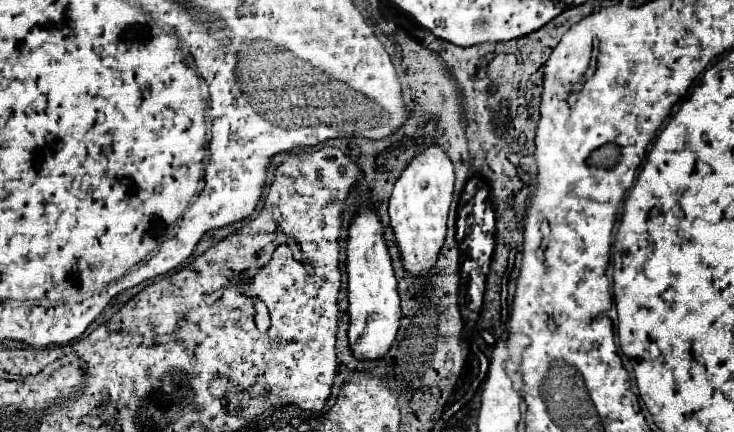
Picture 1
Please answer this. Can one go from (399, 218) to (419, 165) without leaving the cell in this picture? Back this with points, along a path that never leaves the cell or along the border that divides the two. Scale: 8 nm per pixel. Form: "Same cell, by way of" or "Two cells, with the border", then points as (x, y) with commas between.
Same cell, by way of (406, 212)

